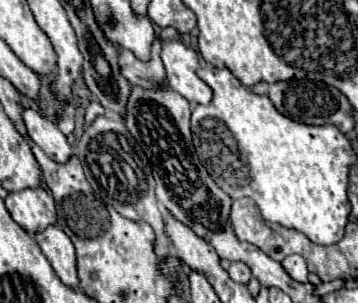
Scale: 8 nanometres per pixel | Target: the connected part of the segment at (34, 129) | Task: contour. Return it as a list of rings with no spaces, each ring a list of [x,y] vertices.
[[[32,108],[22,110],[22,122],[32,142],[40,146],[46,156],[50,156],[56,162],[66,162],[70,158],[72,146],[68,144],[66,136],[60,132],[60,128],[54,122],[50,122]]]

